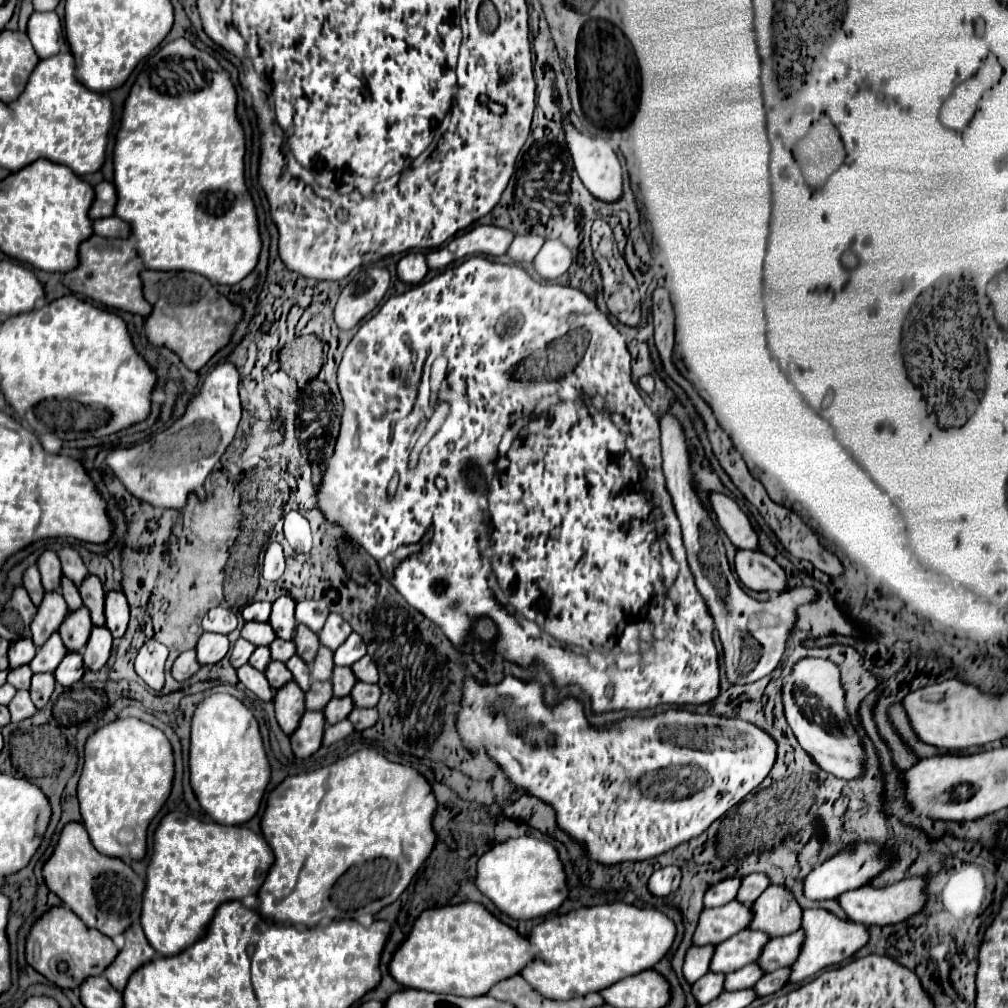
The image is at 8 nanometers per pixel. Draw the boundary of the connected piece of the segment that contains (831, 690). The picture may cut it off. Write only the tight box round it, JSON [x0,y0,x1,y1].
[784,659,864,781]

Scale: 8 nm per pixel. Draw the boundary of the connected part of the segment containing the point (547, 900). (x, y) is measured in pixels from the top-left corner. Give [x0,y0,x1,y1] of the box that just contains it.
[476,837,570,919]

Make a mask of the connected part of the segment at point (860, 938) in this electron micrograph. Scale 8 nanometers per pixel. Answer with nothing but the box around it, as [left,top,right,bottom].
[790,909,870,983]

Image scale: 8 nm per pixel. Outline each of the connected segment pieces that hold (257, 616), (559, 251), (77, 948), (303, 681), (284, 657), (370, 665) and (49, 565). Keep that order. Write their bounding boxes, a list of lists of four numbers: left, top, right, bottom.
[[242,601,272,621],[534,239,572,279],[28,907,120,991],[288,655,310,691],[270,639,296,663],[352,655,378,683],[38,551,62,591]]

